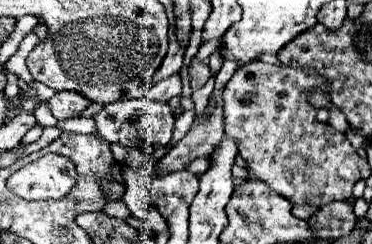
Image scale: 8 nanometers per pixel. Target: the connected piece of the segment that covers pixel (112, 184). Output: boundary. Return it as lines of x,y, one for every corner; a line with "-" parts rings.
102,181
102,189
106,191
108,199
122,199
122,195
124,195
122,185
116,181

